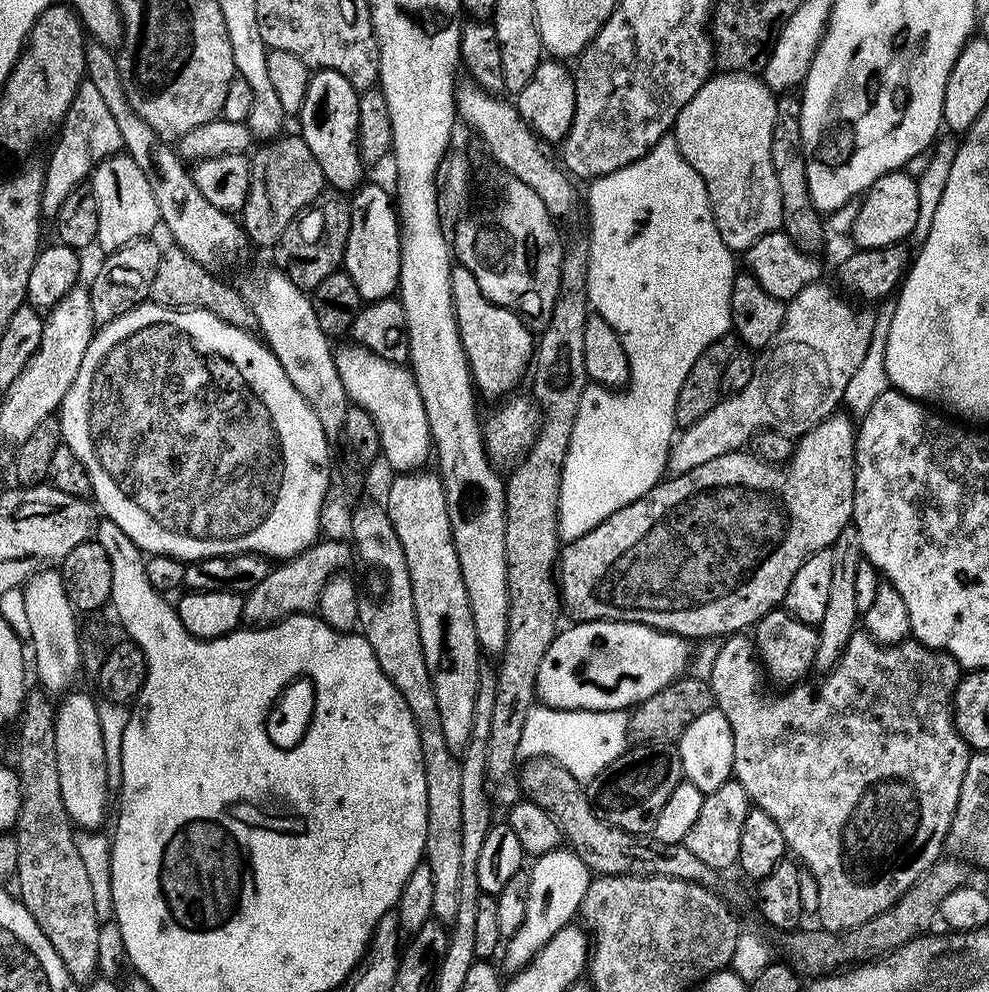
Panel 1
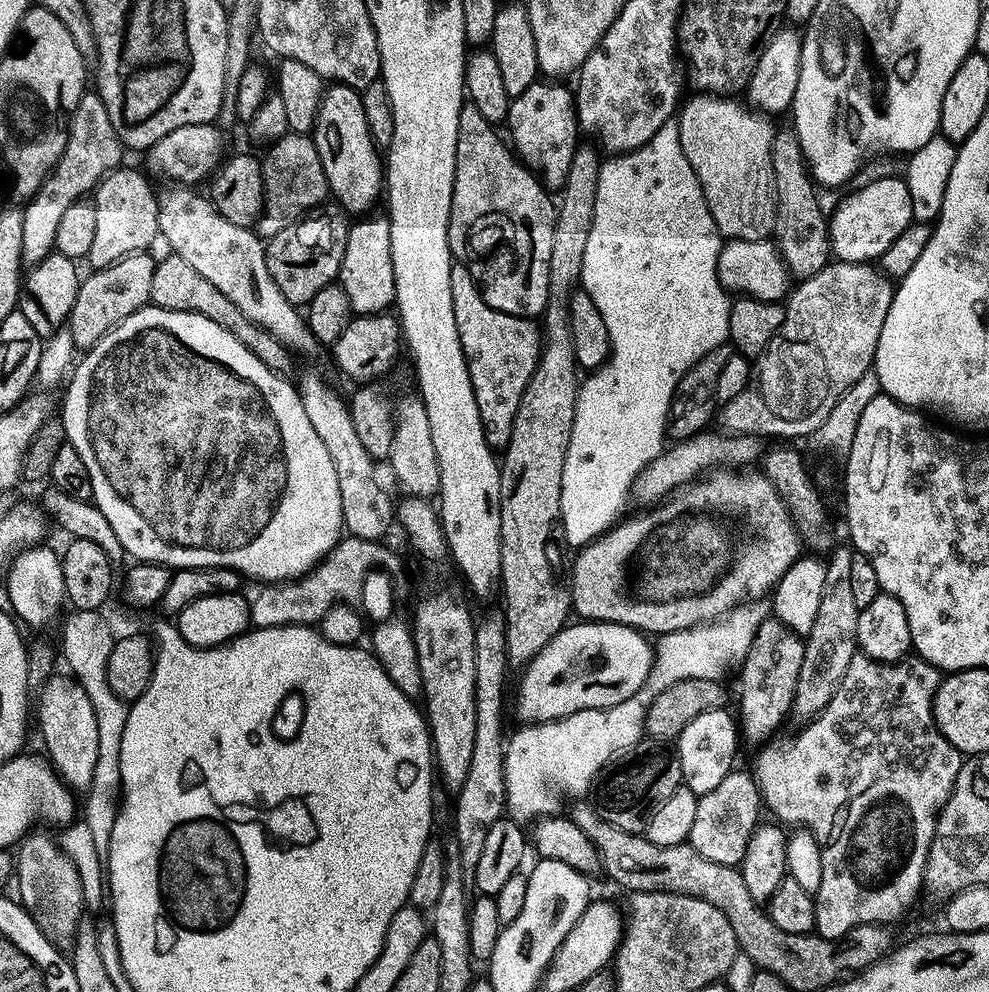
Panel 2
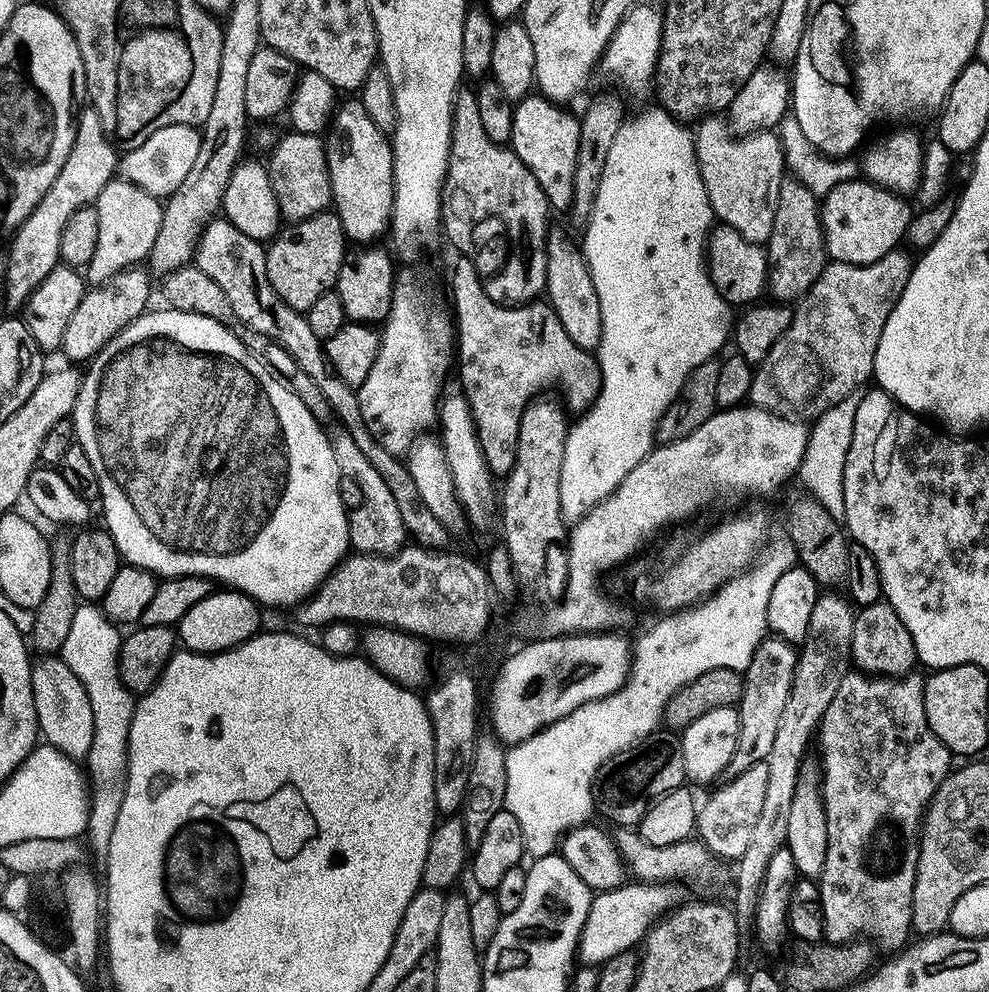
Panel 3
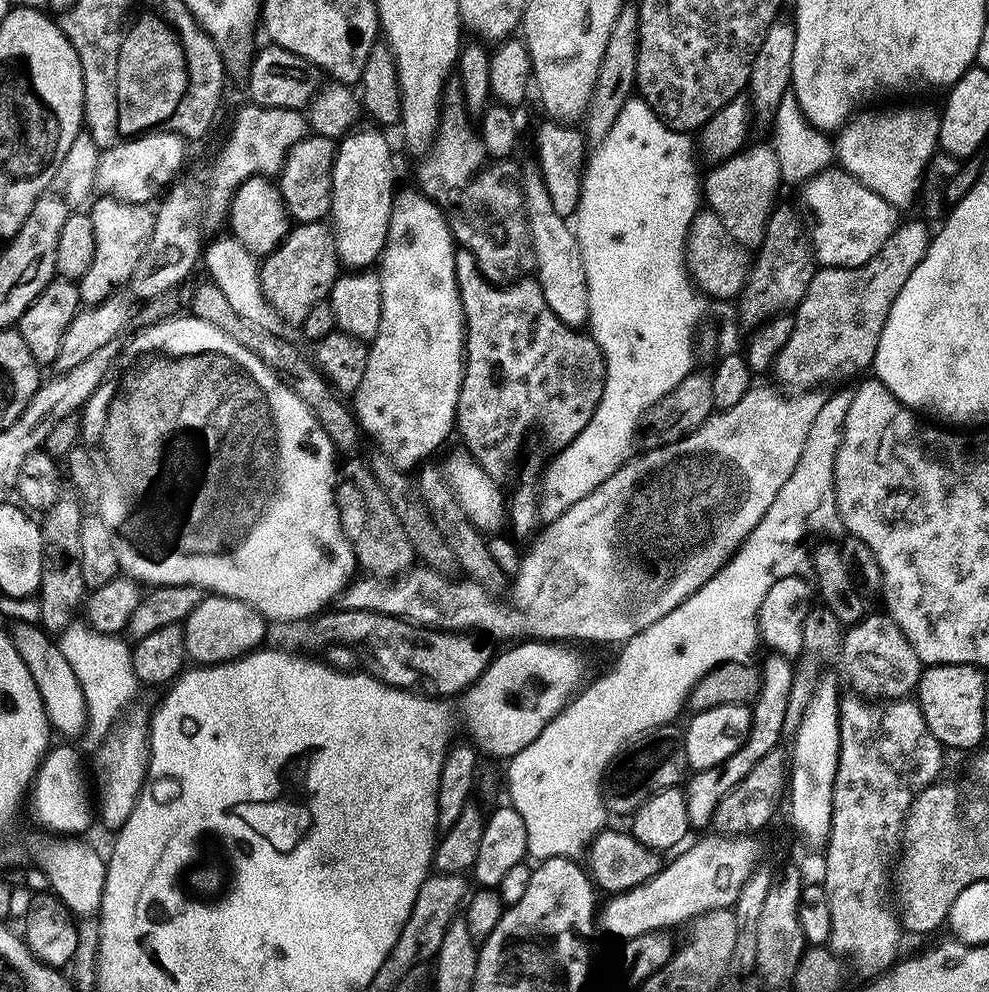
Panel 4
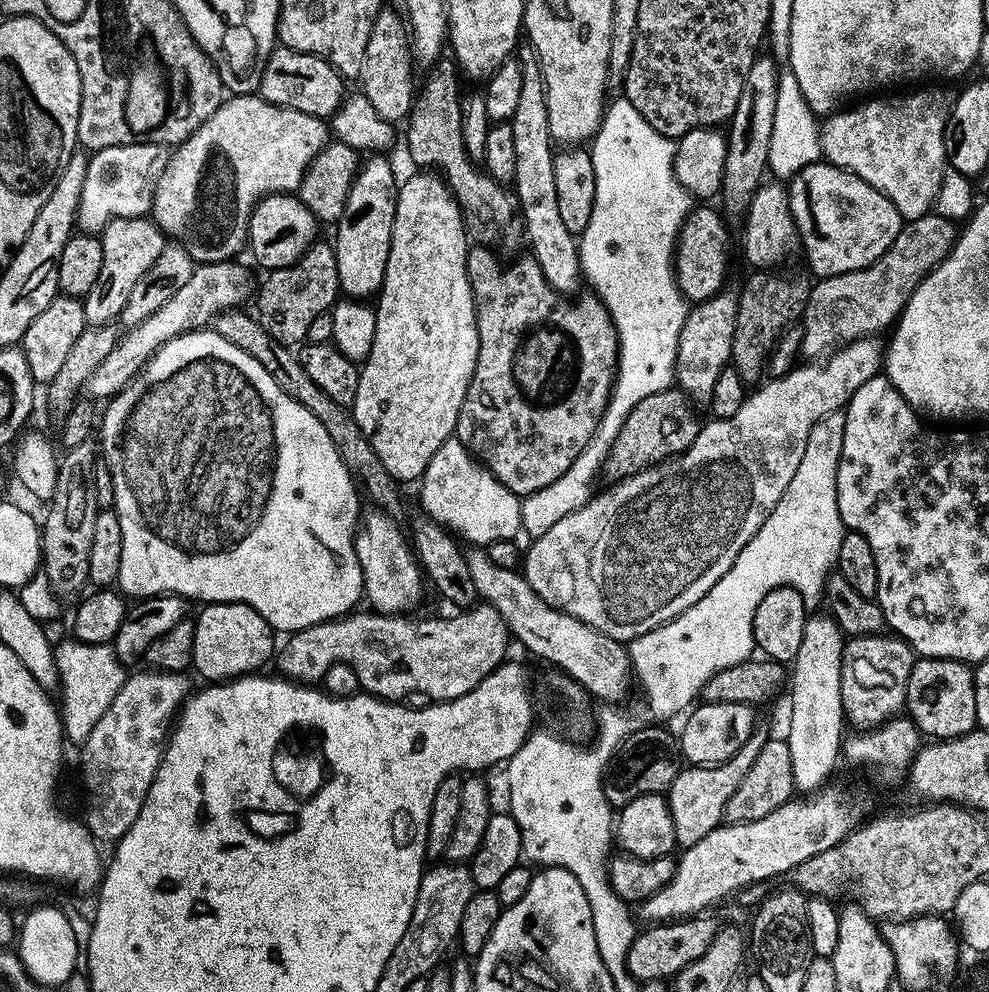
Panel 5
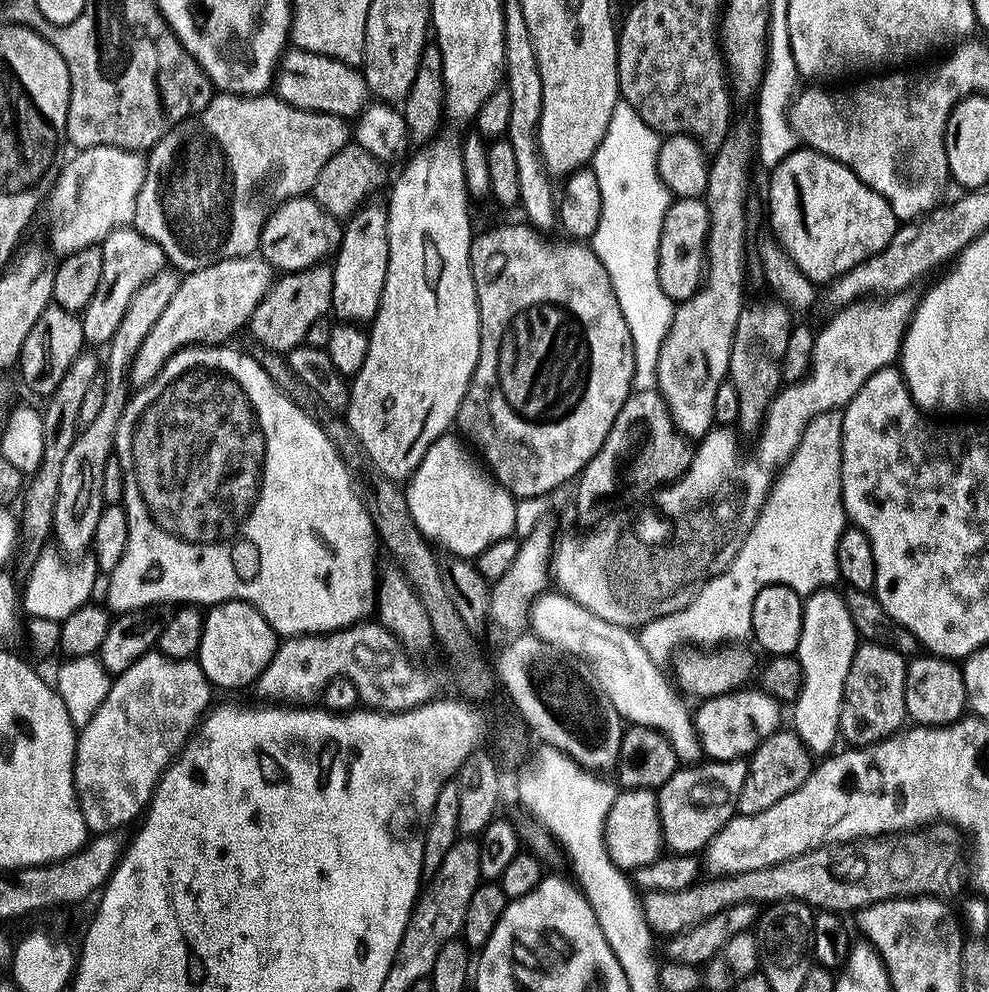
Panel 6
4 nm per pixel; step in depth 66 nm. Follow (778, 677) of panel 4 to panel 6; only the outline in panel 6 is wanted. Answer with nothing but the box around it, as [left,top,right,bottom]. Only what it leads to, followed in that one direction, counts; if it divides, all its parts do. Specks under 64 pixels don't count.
[655,758,748,856]

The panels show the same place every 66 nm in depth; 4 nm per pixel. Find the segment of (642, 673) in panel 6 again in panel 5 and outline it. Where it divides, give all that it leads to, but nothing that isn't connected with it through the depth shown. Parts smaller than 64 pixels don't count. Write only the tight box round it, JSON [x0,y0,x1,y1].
[464,547,632,702]

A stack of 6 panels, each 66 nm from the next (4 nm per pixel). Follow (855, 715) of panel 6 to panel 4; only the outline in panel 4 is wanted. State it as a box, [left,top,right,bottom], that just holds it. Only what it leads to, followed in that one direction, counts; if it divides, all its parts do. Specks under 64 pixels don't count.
[838,614,922,702]

